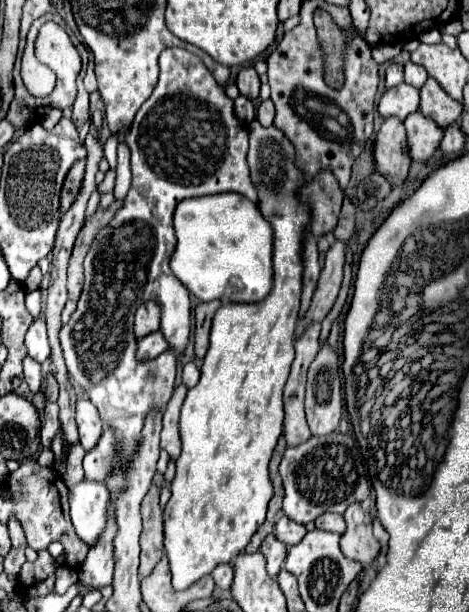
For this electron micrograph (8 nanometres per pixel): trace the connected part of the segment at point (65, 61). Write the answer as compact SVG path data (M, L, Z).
M47 22L45 26L41 26L39 36L35 40L35 56L39 62L47 64L57 74L55 90L61 88L61 92L53 92L53 96L35 98L35 100L45 102L43 106L49 106L47 112L53 108L59 108L59 110L71 108L73 98L77 94L75 78L81 70L81 58L73 42L69 40L67 32L55 22Z

